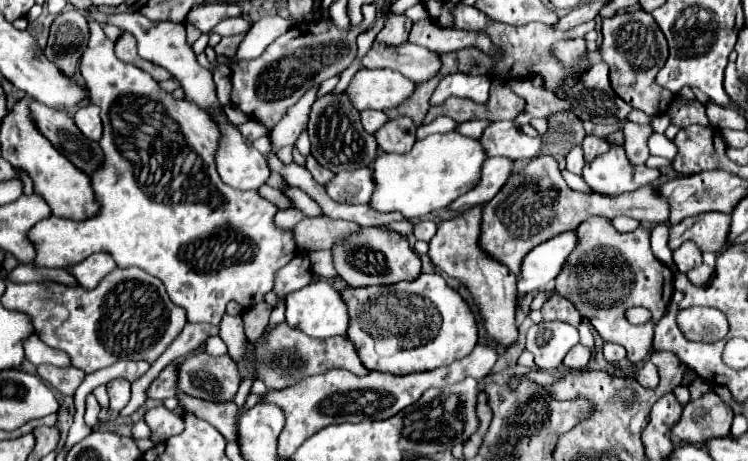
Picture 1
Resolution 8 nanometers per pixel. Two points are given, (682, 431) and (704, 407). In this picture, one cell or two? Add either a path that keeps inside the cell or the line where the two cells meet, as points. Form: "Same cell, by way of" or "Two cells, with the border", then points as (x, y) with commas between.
Same cell, by way of (701, 427)

